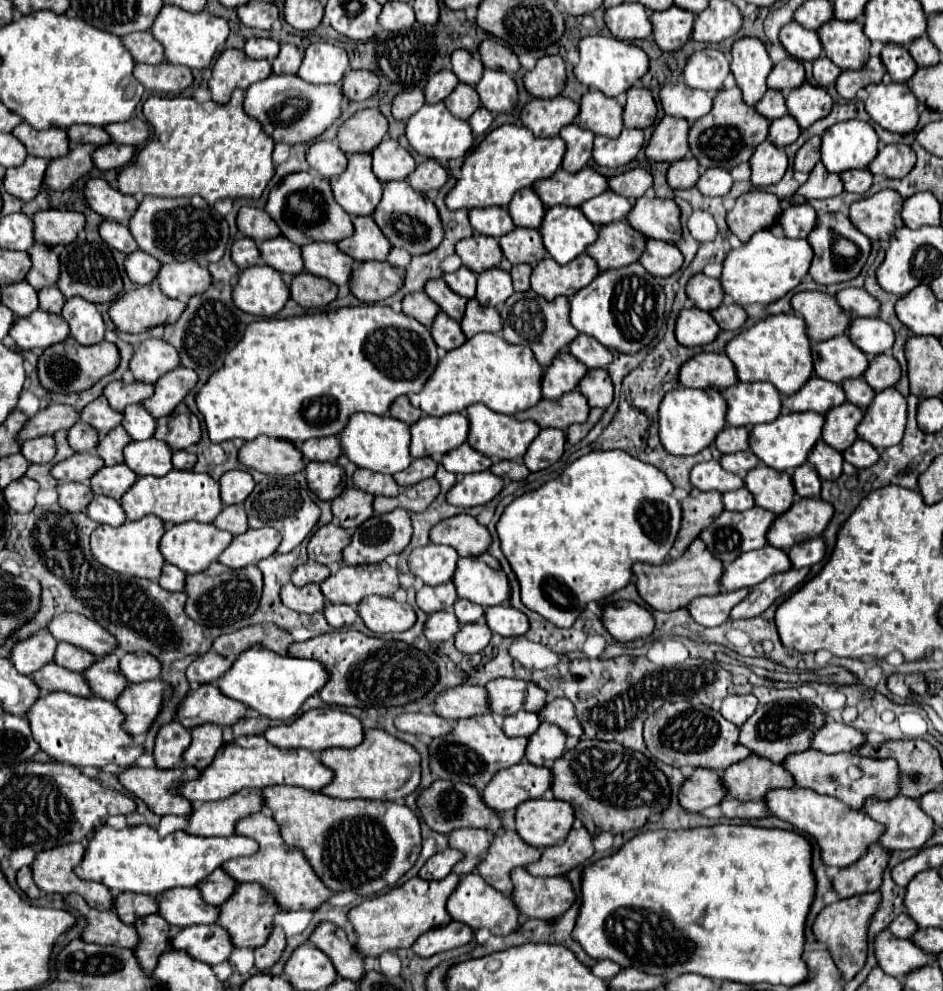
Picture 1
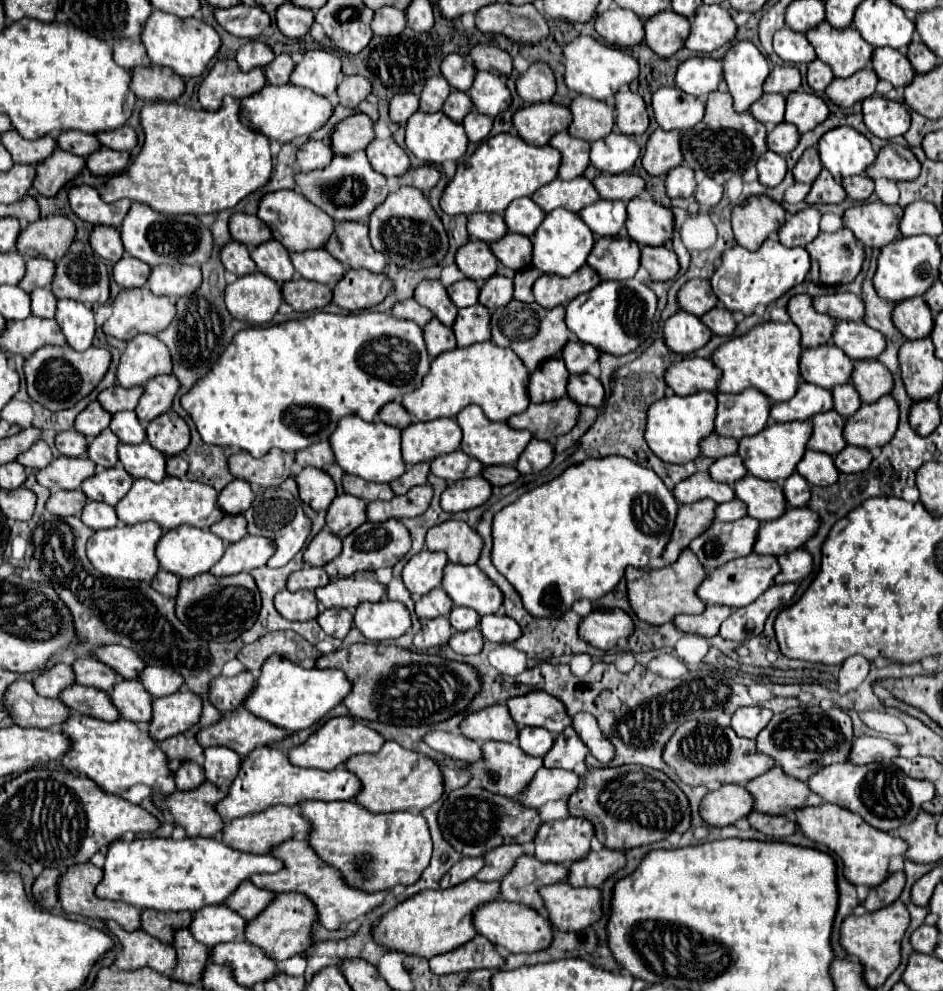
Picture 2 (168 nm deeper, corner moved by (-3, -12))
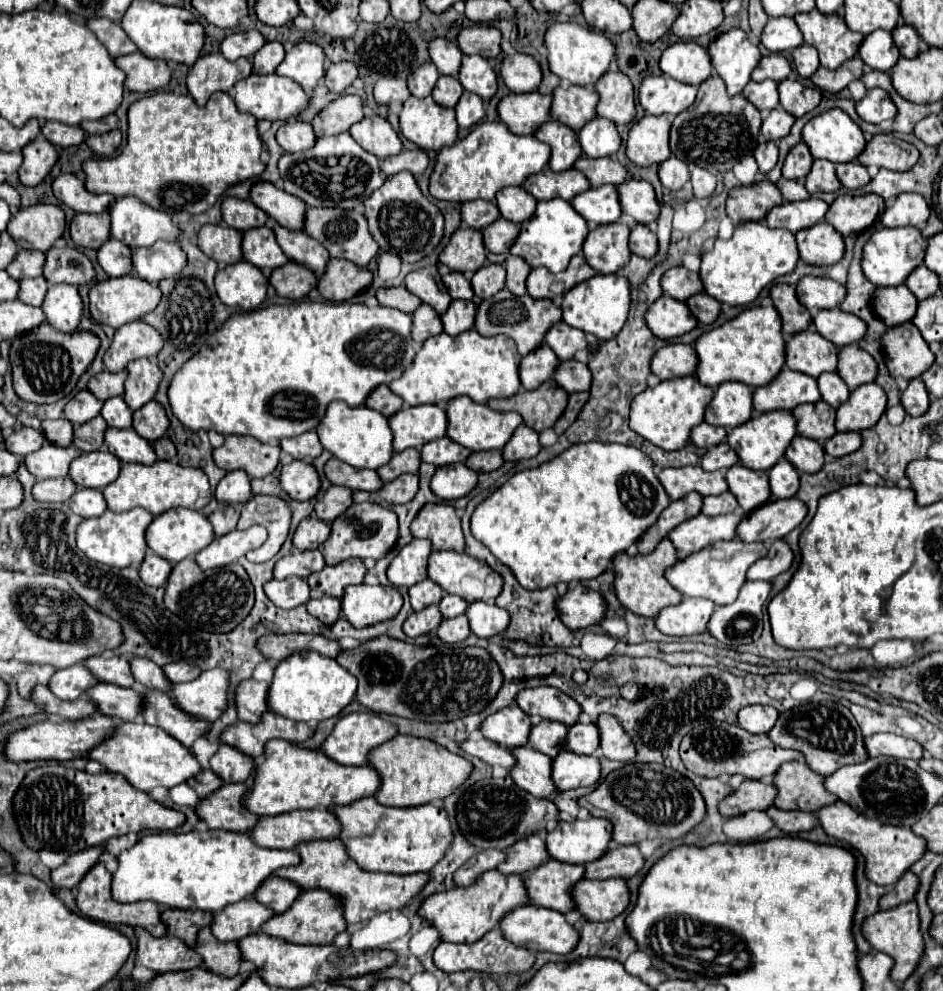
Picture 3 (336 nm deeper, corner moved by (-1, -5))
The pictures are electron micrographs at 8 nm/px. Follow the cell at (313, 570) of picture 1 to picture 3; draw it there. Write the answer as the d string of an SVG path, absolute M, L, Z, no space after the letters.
M318 549L312 551L294 551L274 567L274 579L286 579L290 575L306 579L310 573L324 569L324 557Z

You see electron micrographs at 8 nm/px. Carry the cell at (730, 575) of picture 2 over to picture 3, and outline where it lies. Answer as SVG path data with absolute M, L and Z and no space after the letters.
M720 541L712 547L706 547L686 559L680 559L674 567L666 571L666 579L686 597L706 597L716 605L728 605L738 599L742 585L746 583L746 569L762 557L766 557L768 549L764 543L744 543L744 541Z

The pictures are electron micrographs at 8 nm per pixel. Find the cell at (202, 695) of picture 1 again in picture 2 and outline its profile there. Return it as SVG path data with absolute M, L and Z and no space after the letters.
M238 708L230 716L222 716L218 724L204 728L198 734L198 742L202 748L226 746L246 758L256 746L270 746L286 736L288 732L284 728L276 728L274 724L252 716L246 708Z

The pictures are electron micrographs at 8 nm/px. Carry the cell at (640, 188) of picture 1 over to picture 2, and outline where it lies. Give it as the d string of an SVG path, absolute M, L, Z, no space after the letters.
M600 174L592 180L600 198L606 200L632 200L644 190L644 180L634 174Z

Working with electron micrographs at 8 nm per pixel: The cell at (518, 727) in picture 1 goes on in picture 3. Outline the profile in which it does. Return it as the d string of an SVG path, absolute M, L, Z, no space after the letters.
M540 721L530 729L528 737L528 747L546 753L550 757L556 757L558 751L562 749L562 741L566 739L568 727L556 721Z

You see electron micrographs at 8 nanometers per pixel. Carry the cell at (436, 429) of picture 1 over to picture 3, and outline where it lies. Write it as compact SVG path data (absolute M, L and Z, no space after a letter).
M418 405L418 407L402 407L400 413L390 417L390 429L394 433L394 451L400 453L402 449L420 449L424 443L434 439L446 437L446 411L438 405Z

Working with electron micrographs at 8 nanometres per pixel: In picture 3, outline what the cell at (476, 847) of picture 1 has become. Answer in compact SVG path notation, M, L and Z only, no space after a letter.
M538 835L526 837L524 841L518 841L518 845L510 845L510 849L506 849L504 853L506 853L506 861L498 865L498 871L506 875L524 873L548 859L546 845Z

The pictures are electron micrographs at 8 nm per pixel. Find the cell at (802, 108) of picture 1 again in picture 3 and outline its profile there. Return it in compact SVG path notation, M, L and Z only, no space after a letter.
M792 79L782 81L778 85L778 93L780 93L780 107L786 109L796 119L810 113L812 109L816 109L822 101L820 89L804 87L802 83L792 81Z

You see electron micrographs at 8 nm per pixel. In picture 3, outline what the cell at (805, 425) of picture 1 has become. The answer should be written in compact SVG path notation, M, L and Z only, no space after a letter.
M770 411L746 421L746 425L738 425L728 431L728 443L738 453L740 461L748 469L770 471L790 447L790 441L796 437L796 417L792 413Z

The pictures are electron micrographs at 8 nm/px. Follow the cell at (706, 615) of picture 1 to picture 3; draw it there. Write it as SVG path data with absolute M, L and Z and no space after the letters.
M684 597L680 605L666 607L656 617L656 625L666 635L694 635L708 631L708 621L714 613L714 601L702 597Z

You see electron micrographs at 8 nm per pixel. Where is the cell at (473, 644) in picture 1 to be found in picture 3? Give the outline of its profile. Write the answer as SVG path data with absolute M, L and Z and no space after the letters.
M460 615L454 619L444 619L438 627L438 637L444 643L462 643L464 639L468 639L470 635L470 625L468 625L468 617Z

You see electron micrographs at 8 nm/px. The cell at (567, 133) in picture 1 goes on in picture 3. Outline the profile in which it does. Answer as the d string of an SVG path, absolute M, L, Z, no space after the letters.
M548 121L534 133L534 137L552 147L552 157L548 165L556 173L570 169L574 161L578 161L578 157L582 155L582 147L578 145L578 133L562 123Z

